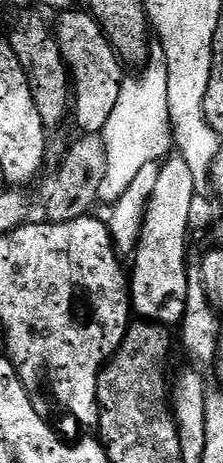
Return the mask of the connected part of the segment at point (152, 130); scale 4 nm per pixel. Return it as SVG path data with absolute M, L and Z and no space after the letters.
M158 41L151 42L150 57L141 70L123 78L120 97L116 97L116 109L112 109L112 117L108 117L108 125L104 125L100 134L106 147L106 168L98 198L103 204L113 205L128 190L128 185L132 185L132 180L139 175L140 169L144 169L144 165L158 163L172 151L168 65Z

